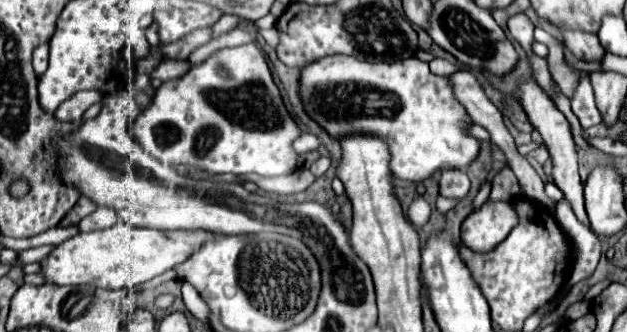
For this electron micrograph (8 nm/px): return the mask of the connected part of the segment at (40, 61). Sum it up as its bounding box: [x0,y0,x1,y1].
[33,43,49,75]

